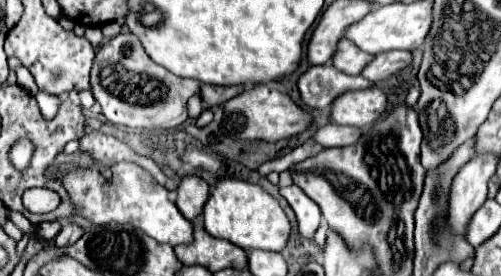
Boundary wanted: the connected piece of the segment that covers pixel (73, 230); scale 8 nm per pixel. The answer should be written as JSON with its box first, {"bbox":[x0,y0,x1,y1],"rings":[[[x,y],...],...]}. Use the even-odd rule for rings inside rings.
{"bbox":[55,224,83,246],"rings":[[[65,224],[55,238],[55,244],[57,246],[69,246],[69,244],[77,242],[81,236],[83,236],[83,228],[79,228],[77,224]]]}

